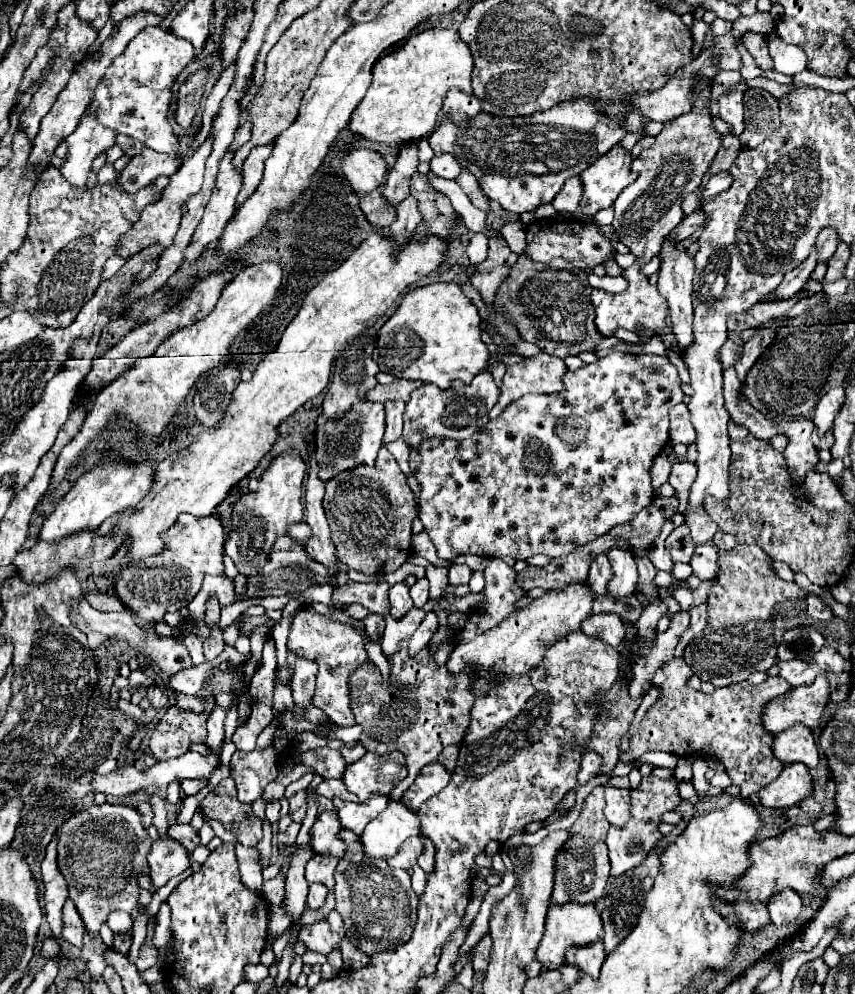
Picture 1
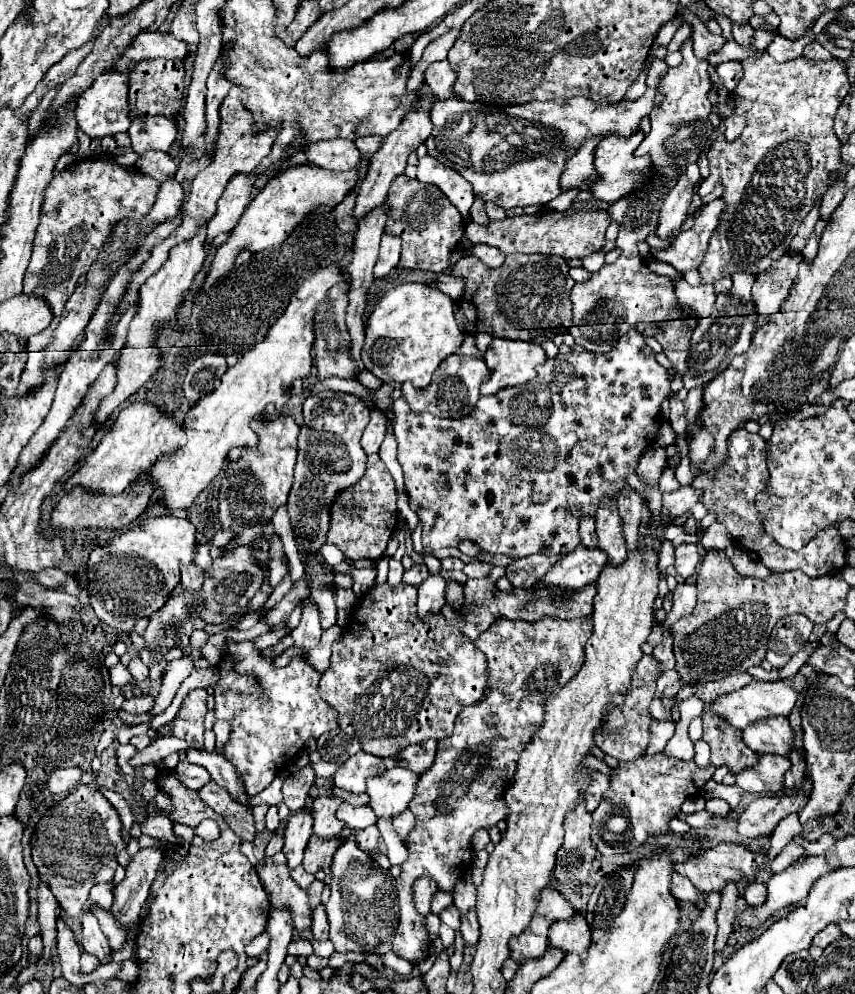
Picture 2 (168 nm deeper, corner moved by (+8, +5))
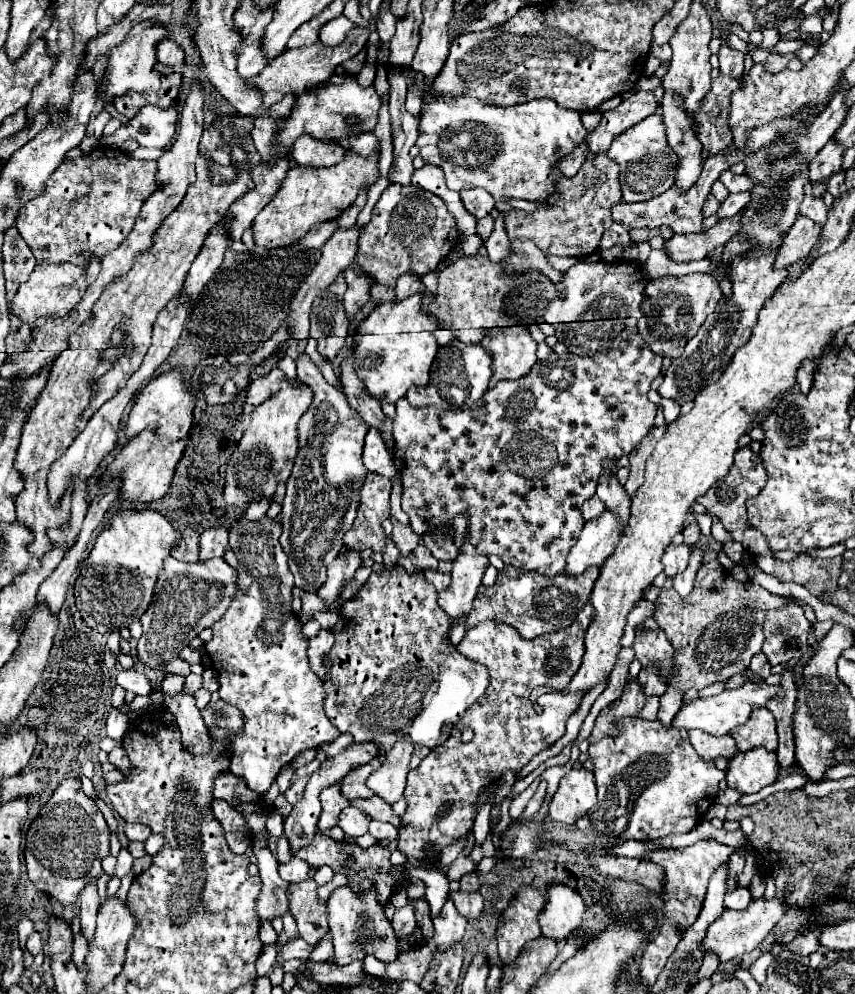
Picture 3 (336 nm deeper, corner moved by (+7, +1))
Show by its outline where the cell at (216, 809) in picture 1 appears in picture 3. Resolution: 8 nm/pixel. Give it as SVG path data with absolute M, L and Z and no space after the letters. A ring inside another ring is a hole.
M214 799L210 807L212 807L216 821L224 829L224 837L226 837L230 851L232 853L246 853L246 849L252 845L252 835L250 835L250 829L246 825L246 819L242 817L242 813L234 811L222 799Z

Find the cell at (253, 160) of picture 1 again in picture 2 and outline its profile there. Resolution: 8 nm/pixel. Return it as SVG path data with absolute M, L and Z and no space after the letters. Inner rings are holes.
M253 173L233 175L233 181L229 181L225 193L221 195L221 199L217 203L215 217L207 225L205 249L209 249L209 243L213 241L213 237L217 237L219 233L231 231L237 225L239 217L243 215L243 211L251 203L253 185L255 185L255 175Z

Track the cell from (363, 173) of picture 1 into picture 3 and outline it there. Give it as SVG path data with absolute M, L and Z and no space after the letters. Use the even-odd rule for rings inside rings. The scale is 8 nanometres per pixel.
M298 137L292 147L292 157L298 165L332 167L344 159L344 147L318 141L314 137Z

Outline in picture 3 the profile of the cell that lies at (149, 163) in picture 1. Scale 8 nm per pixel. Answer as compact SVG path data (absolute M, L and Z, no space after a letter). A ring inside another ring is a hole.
M144 105L126 127L120 127L110 136L103 136L100 142L105 147L119 148L128 137L132 137L140 143L140 147L164 149L176 133L176 113L176 105L166 109L158 105Z

